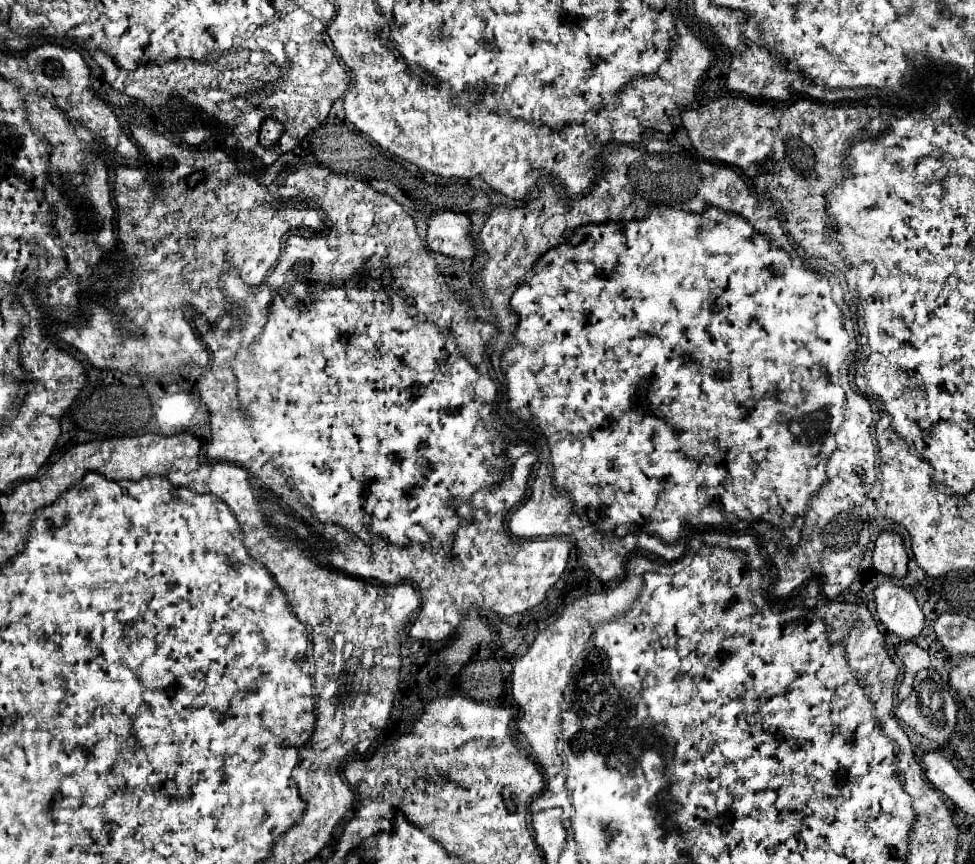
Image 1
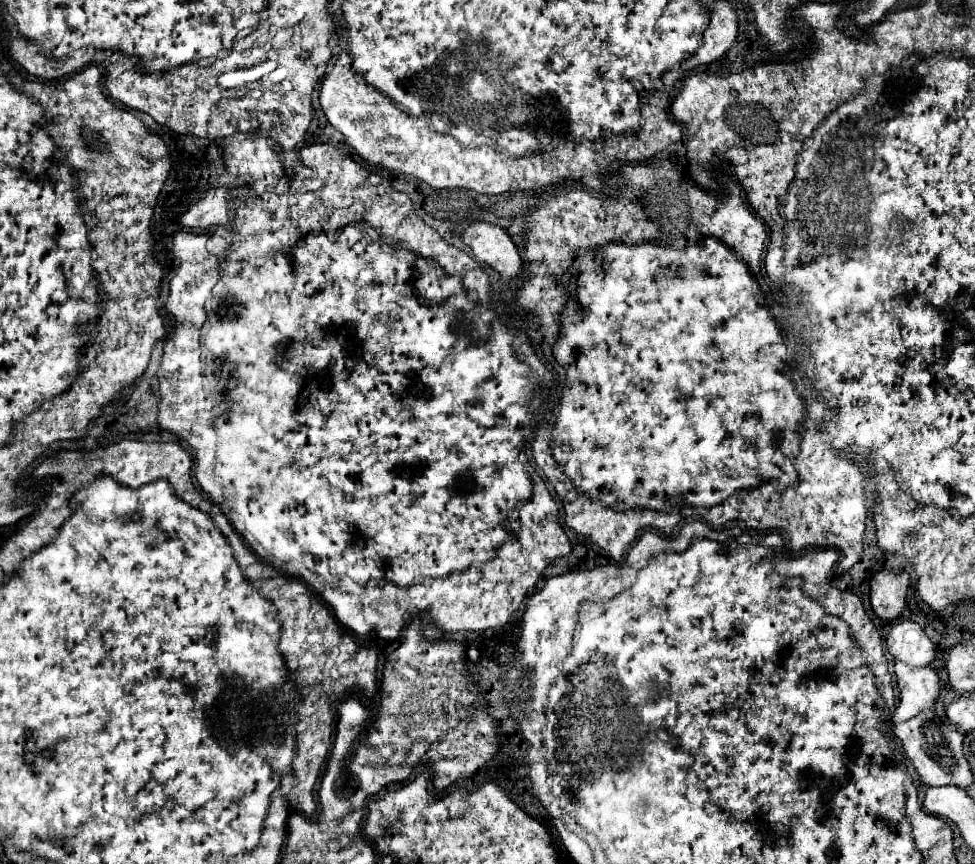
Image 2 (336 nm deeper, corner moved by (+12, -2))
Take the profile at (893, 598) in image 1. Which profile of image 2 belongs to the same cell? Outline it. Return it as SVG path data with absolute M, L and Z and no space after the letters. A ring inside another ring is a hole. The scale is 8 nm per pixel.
M894 621L886 645L896 661L908 663L912 667L928 667L936 657L932 641L914 621Z

